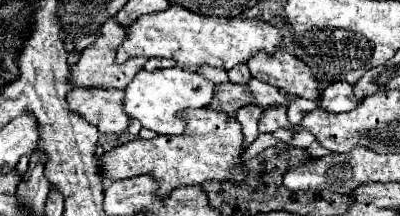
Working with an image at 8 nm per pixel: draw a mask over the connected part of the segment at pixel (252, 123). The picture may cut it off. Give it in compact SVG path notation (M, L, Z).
M244 106L236 112L236 120L242 124L242 132L244 132L244 146L248 146L256 140L260 114L262 114L260 106Z

